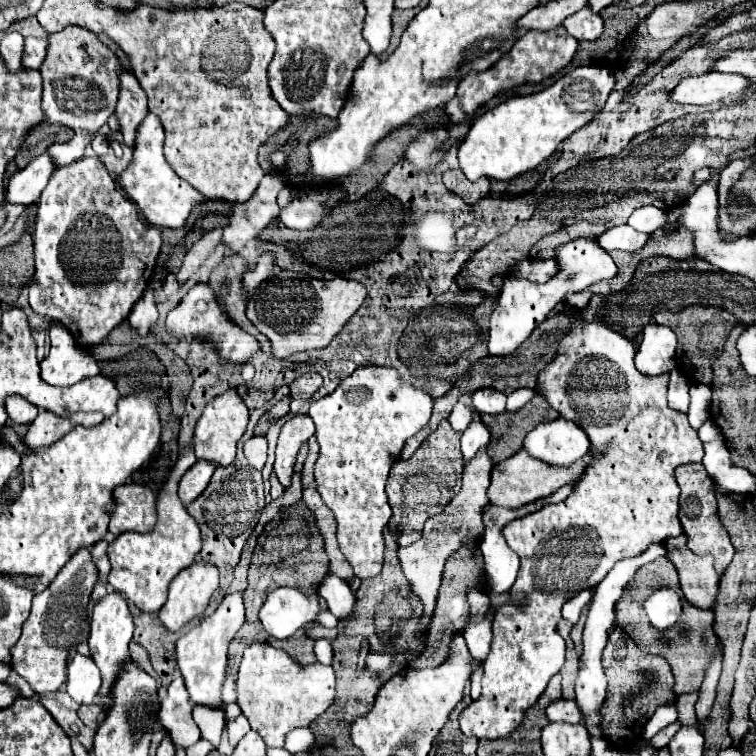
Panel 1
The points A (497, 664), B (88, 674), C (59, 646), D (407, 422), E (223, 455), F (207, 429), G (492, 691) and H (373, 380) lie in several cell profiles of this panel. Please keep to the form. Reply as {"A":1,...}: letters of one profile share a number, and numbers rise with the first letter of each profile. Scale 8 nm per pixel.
{"A":1,"B":2,"C":3,"D":4,"E":5,"F":5,"G":1,"H":4}

